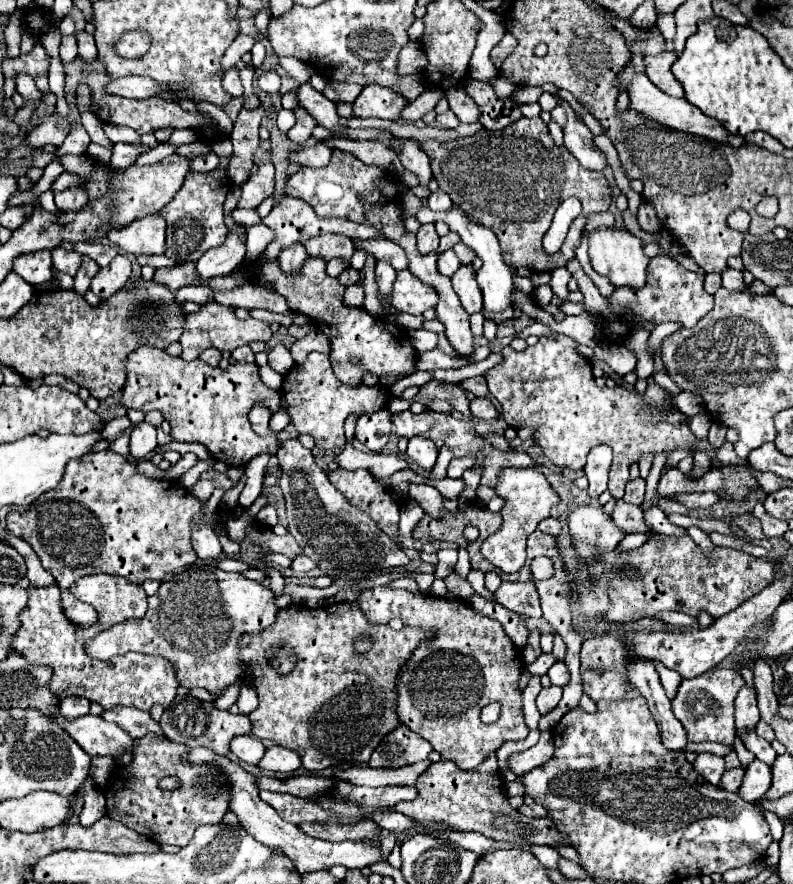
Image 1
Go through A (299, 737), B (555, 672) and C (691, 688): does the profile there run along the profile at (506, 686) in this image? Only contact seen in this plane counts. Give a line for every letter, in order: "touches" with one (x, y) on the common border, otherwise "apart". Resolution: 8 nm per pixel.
A: touches (403, 666)
B: apart
C: apart

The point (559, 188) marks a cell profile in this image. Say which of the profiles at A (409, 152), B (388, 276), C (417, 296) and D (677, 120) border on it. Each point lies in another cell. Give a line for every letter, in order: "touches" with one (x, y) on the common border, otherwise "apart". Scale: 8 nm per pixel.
A: touches (427, 157)
B: apart
C: apart
D: apart

